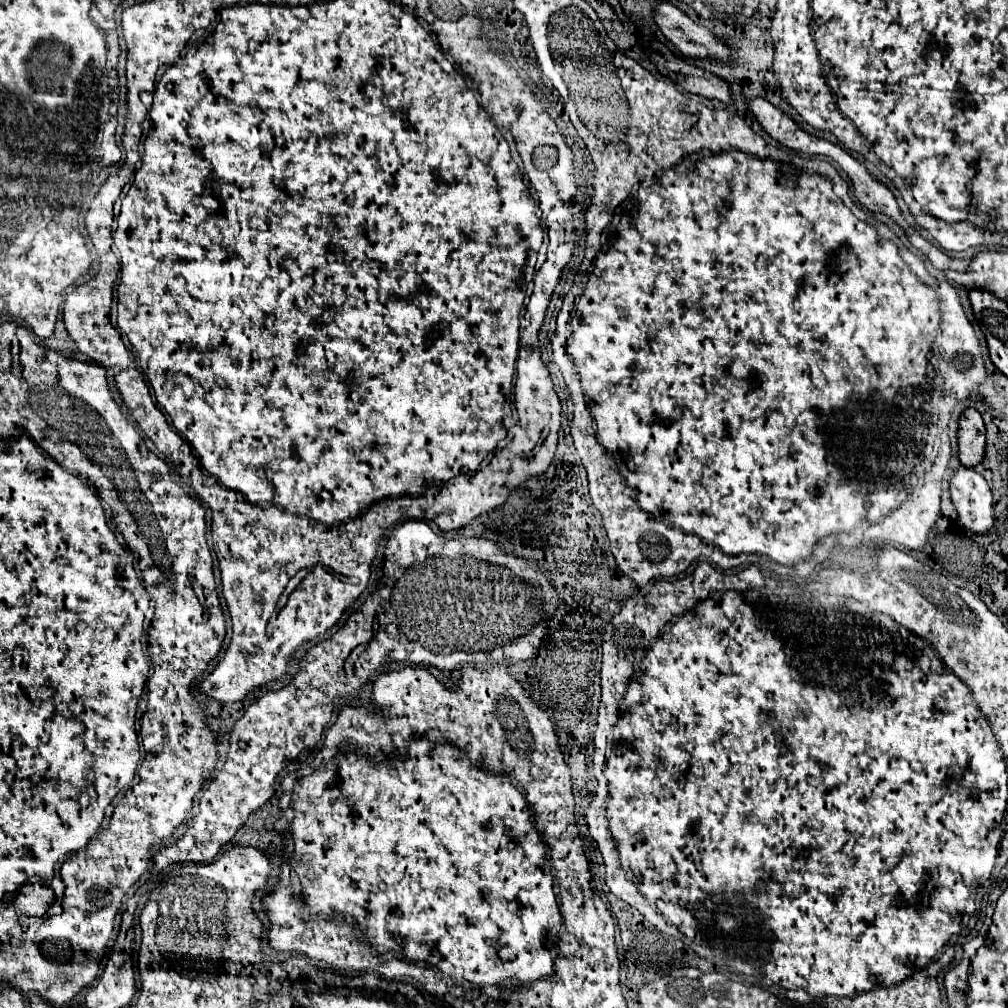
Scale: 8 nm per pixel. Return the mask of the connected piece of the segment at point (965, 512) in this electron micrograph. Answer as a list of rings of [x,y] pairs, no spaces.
[[[960,465],[950,479],[952,503],[958,511],[960,523],[974,533],[984,533],[994,525],[992,493],[986,479],[974,469]]]

